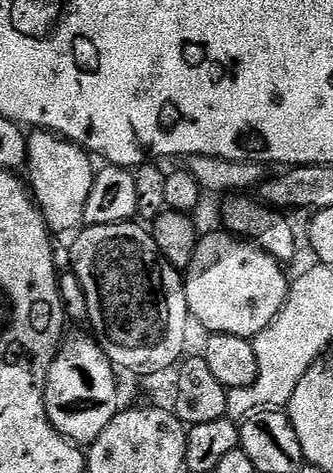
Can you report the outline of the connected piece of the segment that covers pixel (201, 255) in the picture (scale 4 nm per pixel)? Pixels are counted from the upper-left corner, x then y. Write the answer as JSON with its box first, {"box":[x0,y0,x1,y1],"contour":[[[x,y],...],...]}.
{"box":[184,230,288,338],"contour":[[[225,230],[217,231],[199,239],[196,254],[184,272],[190,315],[207,328],[207,333],[253,338],[260,335],[285,306],[288,279],[282,273],[283,265],[263,248],[231,236]]]}

